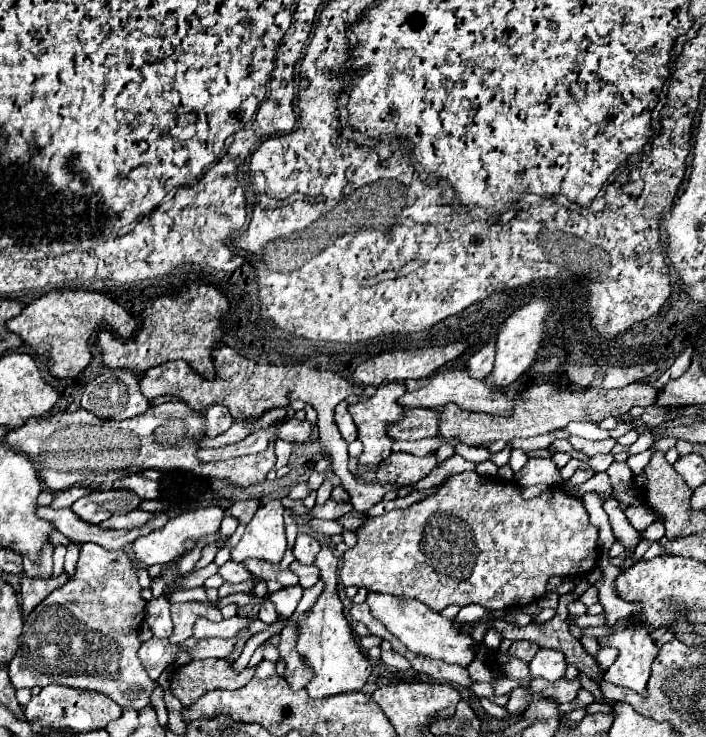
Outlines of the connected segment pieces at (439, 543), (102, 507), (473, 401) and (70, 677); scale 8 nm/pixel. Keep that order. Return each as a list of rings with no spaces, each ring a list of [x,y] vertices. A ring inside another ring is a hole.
[[[459,473],[459,475],[453,475],[445,485],[441,485],[441,489],[435,495],[427,497],[421,503],[415,503],[415,505],[411,505],[411,507],[407,507],[403,511],[399,511],[399,509],[389,511],[389,513],[385,513],[381,517],[369,517],[365,521],[365,525],[357,531],[357,537],[359,537],[357,545],[351,547],[343,555],[341,583],[345,587],[347,585],[365,587],[367,591],[373,591],[373,593],[387,593],[387,595],[395,595],[395,597],[405,597],[405,599],[417,599],[417,601],[425,603],[427,607],[431,607],[433,611],[443,611],[451,603],[457,603],[461,607],[477,603],[477,605],[481,605],[481,607],[485,607],[489,611],[509,609],[509,607],[515,607],[515,605],[523,607],[527,603],[537,601],[545,593],[545,585],[547,585],[549,577],[569,577],[569,575],[575,577],[575,575],[583,575],[587,571],[593,571],[593,567],[597,567],[595,561],[599,557],[597,535],[599,535],[599,529],[589,523],[589,513],[585,511],[583,501],[579,497],[575,497],[575,495],[565,493],[561,487],[549,487],[539,497],[525,501],[521,497],[521,487],[515,485],[515,483],[499,483],[495,479],[487,479],[487,477],[481,477],[477,473]]]
[[[117,489],[117,491],[93,491],[91,495],[85,495],[77,503],[73,503],[71,509],[87,523],[99,525],[103,519],[125,511],[135,511],[139,509],[139,505],[141,497],[137,493]]]
[[[447,369],[449,373],[433,373],[429,383],[417,391],[407,391],[403,397],[399,397],[399,403],[409,409],[409,407],[423,407],[423,409],[435,409],[443,407],[447,403],[455,403],[463,411],[477,411],[477,413],[505,413],[513,407],[514,400],[509,393],[495,391],[489,387],[485,379],[473,379],[467,375],[465,369]],[[479,403],[487,403],[485,407],[479,407]]]
[[[83,543],[77,563],[77,573],[63,587],[55,589],[29,617],[25,617],[19,649],[9,665],[9,679],[15,689],[21,687],[47,687],[59,683],[79,691],[97,691],[109,695],[121,707],[135,711],[143,707],[155,707],[149,693],[155,689],[155,681],[149,679],[143,669],[137,649],[141,641],[137,631],[145,617],[145,601],[141,599],[141,585],[137,583],[137,563],[125,551],[105,551],[95,543]]]

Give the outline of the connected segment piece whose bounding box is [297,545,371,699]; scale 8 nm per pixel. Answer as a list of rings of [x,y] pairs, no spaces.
[[[323,545],[313,565],[319,567],[325,587],[315,605],[309,611],[305,611],[305,617],[297,621],[297,651],[302,655],[306,665],[313,669],[313,679],[305,685],[305,691],[309,699],[323,699],[339,693],[361,691],[371,675],[371,661],[361,651],[353,635],[353,629],[343,615],[343,605],[337,595],[337,557],[327,545]]]

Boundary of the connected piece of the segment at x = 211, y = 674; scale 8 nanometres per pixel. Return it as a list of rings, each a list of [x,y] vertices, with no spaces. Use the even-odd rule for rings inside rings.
[[[189,661],[187,665],[173,671],[171,677],[171,693],[189,707],[195,703],[203,693],[223,687],[243,687],[253,677],[255,667],[243,669],[243,673],[233,673],[229,661]]]

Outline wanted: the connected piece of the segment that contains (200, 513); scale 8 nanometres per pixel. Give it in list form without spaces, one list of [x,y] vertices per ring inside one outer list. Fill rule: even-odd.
[[[211,505],[211,507],[203,507],[203,509],[190,510],[187,513],[181,513],[181,515],[175,515],[169,519],[169,523],[159,529],[159,531],[153,531],[151,535],[147,537],[139,537],[137,541],[133,541],[131,545],[131,553],[133,553],[133,559],[137,559],[137,563],[141,567],[151,567],[155,563],[163,565],[163,563],[169,563],[173,561],[179,553],[183,553],[183,543],[185,539],[193,541],[193,543],[199,543],[199,539],[207,533],[215,533],[219,531],[219,525],[221,525],[221,519],[225,517],[225,509],[219,507],[219,505]]]

